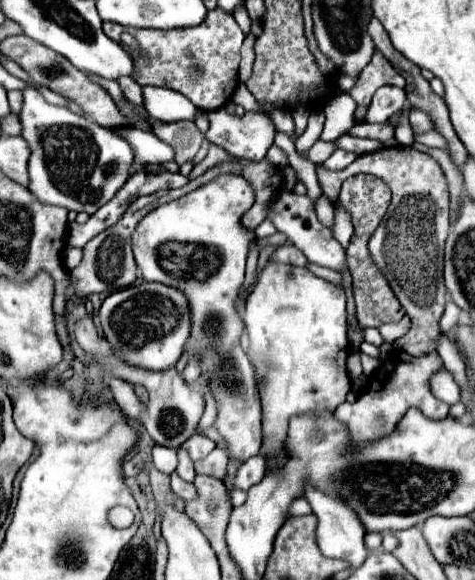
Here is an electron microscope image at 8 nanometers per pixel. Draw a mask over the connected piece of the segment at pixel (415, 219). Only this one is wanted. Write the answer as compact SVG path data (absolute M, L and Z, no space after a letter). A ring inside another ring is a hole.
M392 146L380 148L378 152L364 154L356 158L348 168L332 172L322 164L316 164L316 176L322 188L322 194L328 200L336 200L342 182L348 176L368 172L378 174L390 190L392 202L382 218L382 224L376 228L368 242L370 258L388 280L392 292L396 294L398 302L406 310L412 320L412 326L406 336L398 338L394 346L402 348L412 356L424 356L434 350L434 342L440 336L438 320L444 312L446 302L446 288L442 280L444 268L444 240L450 228L448 220L448 186L442 174L440 164L424 152L418 152L410 146ZM414 154L414 156L408 156ZM422 154L422 156L418 156Z

